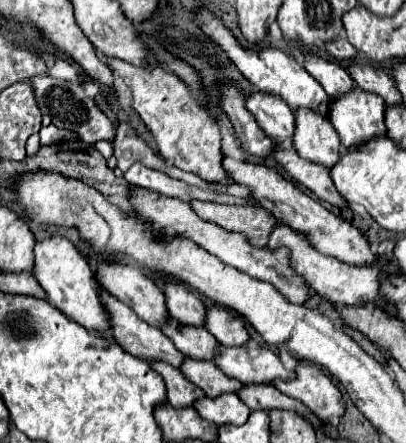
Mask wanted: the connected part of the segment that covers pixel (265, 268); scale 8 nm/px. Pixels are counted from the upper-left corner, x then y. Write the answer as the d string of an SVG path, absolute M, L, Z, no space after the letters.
M131 185L131 187L129 187L129 203L133 205L133 209L143 219L153 221L153 225L163 227L165 231L179 233L179 235L195 241L197 245L201 245L209 253L217 255L223 263L233 265L239 271L255 277L255 279L261 279L261 281L267 281L267 283L275 285L293 303L305 303L311 297L313 291L305 285L303 277L297 277L297 273L293 273L293 269L289 269L289 253L285 253L285 249L267 251L267 249L251 247L241 233L225 231L223 227L217 227L215 223L209 223L209 221L203 221L201 217L197 217L197 213L189 207L189 203L185 203L185 201L181 201L177 197L165 197L165 195L157 193L157 191L143 189L143 187L137 187L137 185Z

